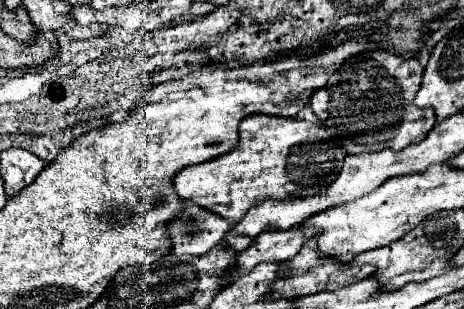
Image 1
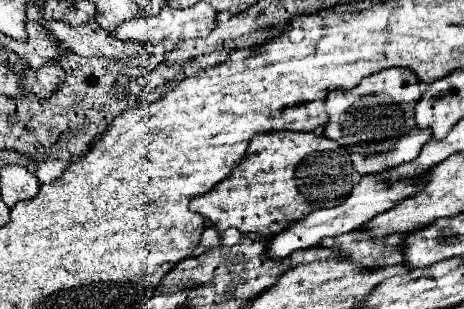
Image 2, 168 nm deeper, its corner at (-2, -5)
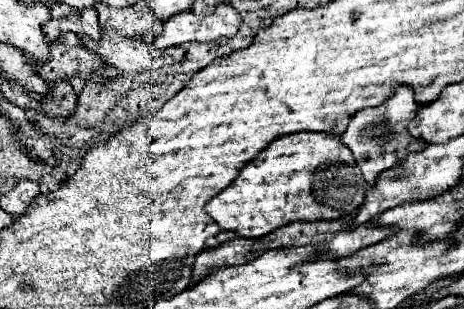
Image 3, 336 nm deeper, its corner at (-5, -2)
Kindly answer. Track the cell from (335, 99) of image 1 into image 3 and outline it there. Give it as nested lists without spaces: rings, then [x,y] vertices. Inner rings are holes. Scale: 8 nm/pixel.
[[[398,86],[398,92],[394,92],[394,100],[386,100],[378,108],[358,110],[356,116],[350,118],[350,124],[346,132],[340,136],[340,140],[352,150],[366,182],[374,184],[382,170],[392,168],[394,164],[402,162],[406,154],[414,152],[414,138],[404,126],[414,118],[416,110],[418,104],[414,100],[414,90],[410,86]]]

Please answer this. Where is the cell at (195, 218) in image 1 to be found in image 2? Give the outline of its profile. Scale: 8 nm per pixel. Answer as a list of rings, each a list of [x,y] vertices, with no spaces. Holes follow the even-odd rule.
[[[213,225],[205,227],[205,233],[201,237],[201,243],[197,245],[197,249],[193,251],[193,255],[201,255],[205,253],[207,249],[213,249],[213,247],[219,247],[221,245],[221,237],[219,237],[219,231],[215,231]]]

